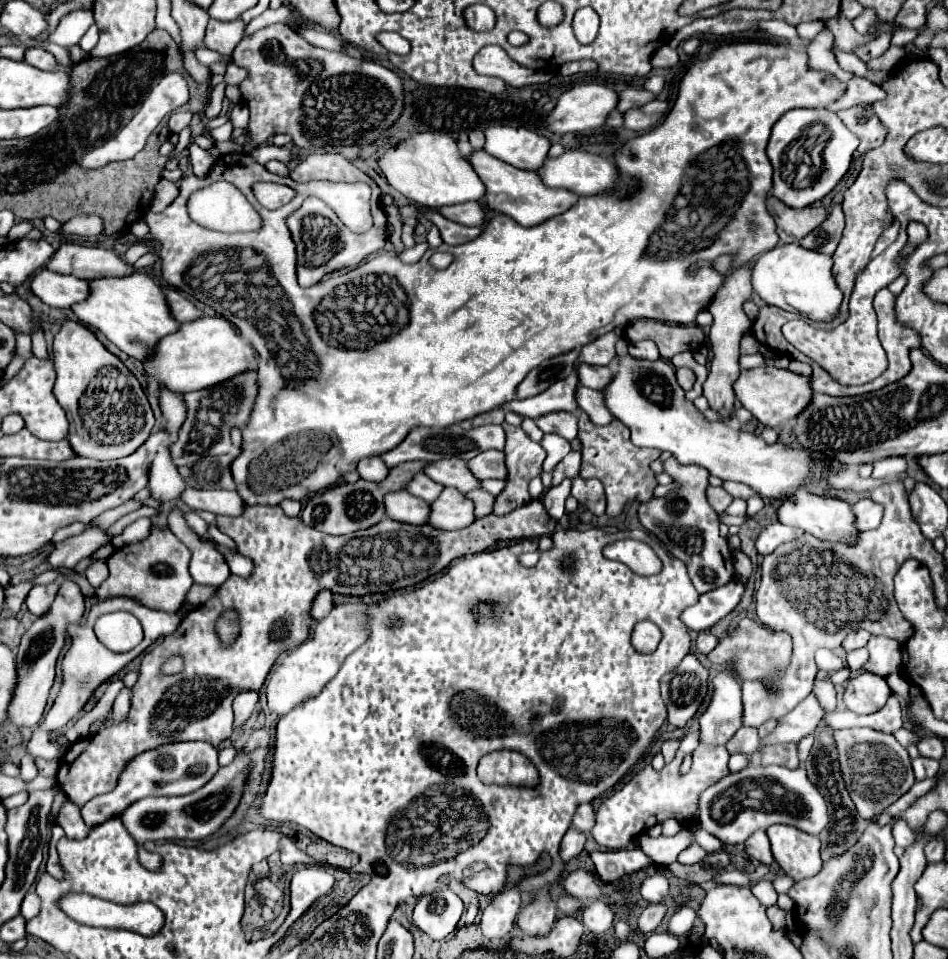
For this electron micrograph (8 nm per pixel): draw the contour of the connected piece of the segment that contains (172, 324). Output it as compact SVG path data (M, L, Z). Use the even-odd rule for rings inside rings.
M142 271L128 277L104 277L90 281L90 297L74 305L72 311L84 325L96 327L126 355L132 355L142 363L154 355L154 347L162 337L178 331L178 321L166 305L162 287Z

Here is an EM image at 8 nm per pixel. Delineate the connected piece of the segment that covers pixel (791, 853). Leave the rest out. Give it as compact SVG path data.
M772 825L768 831L776 863L796 881L814 877L822 869L820 839L790 825Z

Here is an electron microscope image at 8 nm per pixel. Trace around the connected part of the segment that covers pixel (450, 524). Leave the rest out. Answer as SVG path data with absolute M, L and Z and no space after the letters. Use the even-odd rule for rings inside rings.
M446 487L432 503L430 525L436 529L462 529L474 521L474 503L464 493Z

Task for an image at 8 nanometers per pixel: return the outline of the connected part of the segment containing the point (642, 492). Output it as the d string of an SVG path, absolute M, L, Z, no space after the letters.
M580 413L578 425L580 425L578 439L582 443L580 477L594 477L594 479L602 481L604 491L606 491L606 499L608 499L606 515L608 517L620 515L624 505L630 503L630 501L638 501L638 503L650 501L652 499L652 489L656 487L656 479L654 479L652 469L650 469L650 461L658 459L662 451L660 449L636 447L630 441L630 431L618 419L614 419L606 427L598 427L586 417L586 413Z

